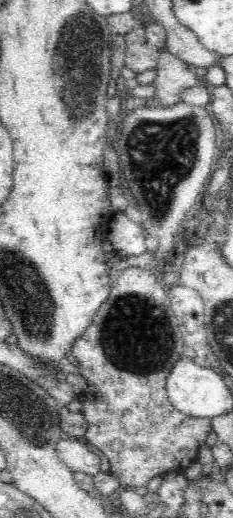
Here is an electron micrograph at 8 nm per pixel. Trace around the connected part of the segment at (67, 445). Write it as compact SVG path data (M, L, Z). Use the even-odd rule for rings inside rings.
M69 438L56 445L58 458L73 473L84 473L91 477L100 472L100 456L88 449L84 440Z

